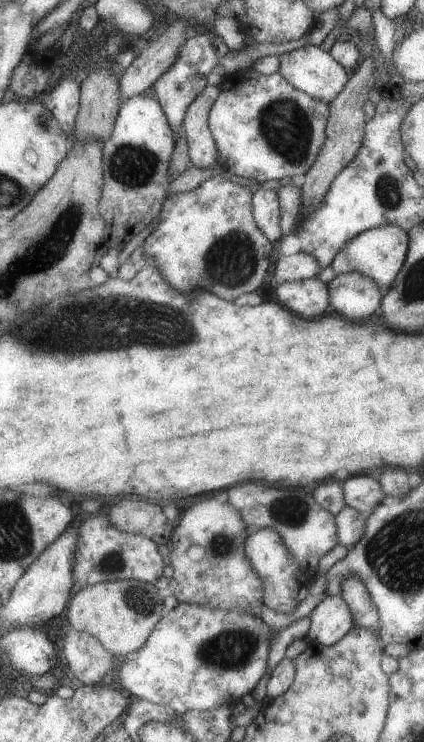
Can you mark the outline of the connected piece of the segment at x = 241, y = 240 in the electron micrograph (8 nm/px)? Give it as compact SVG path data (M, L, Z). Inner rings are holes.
M215 174L201 186L179 194L173 193L166 201L158 225L145 239L145 258L153 258L156 267L164 274L167 282L184 295L191 295L198 289L205 289L222 299L237 300L243 294L257 290L275 259L277 244L259 228L254 215L254 193L247 187L233 184L227 176Z

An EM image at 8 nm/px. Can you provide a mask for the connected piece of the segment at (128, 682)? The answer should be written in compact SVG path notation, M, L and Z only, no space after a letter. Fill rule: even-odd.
M179 603L177 608L165 612L164 617L159 620L159 624L155 626L155 630L153 630L151 636L147 638L145 646L138 650L136 659L127 661L120 667L116 674L113 675L113 685L119 686L130 697L140 697L141 699L147 699L154 703L172 706L179 715L184 715L187 711L193 709L200 711L211 710L218 706L226 705L227 703L233 706L236 702L239 702L241 696L245 696L247 693L253 694L259 681L266 675L265 670L267 670L267 664L269 664L269 654L271 654L269 638L271 638L271 632L273 631L275 630L272 629L262 617L256 617L249 613L241 613L236 610L225 611L223 609L207 609L203 605Z

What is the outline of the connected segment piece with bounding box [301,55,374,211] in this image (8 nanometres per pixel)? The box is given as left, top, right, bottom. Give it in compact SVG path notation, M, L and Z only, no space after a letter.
M369 55L353 72L353 76L347 81L347 86L342 90L342 93L333 102L330 102L330 121L326 130L326 145L319 153L318 160L305 175L305 182L301 187L303 206L307 211L319 210L324 205L331 185L355 158L362 146L366 116L361 108L363 108L363 103L368 100L368 91L373 88L373 71L373 59Z

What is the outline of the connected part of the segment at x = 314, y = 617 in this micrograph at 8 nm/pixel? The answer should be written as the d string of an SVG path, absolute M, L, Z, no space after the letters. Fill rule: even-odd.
M325 594L309 618L312 620L309 637L328 647L345 638L347 631L354 625L343 595Z

